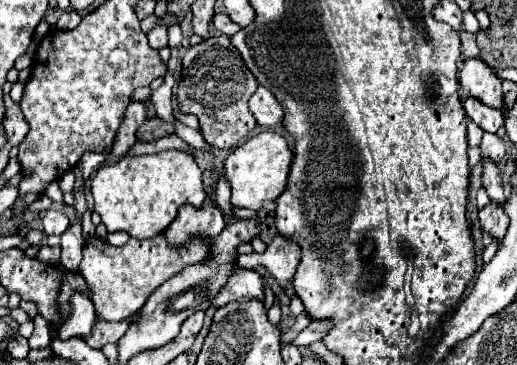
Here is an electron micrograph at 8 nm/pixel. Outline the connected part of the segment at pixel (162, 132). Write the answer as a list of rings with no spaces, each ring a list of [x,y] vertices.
[[[147,118],[139,130],[137,130],[137,138],[139,140],[157,140],[161,136],[167,136],[167,134],[173,134],[173,126],[163,122],[161,118]]]

